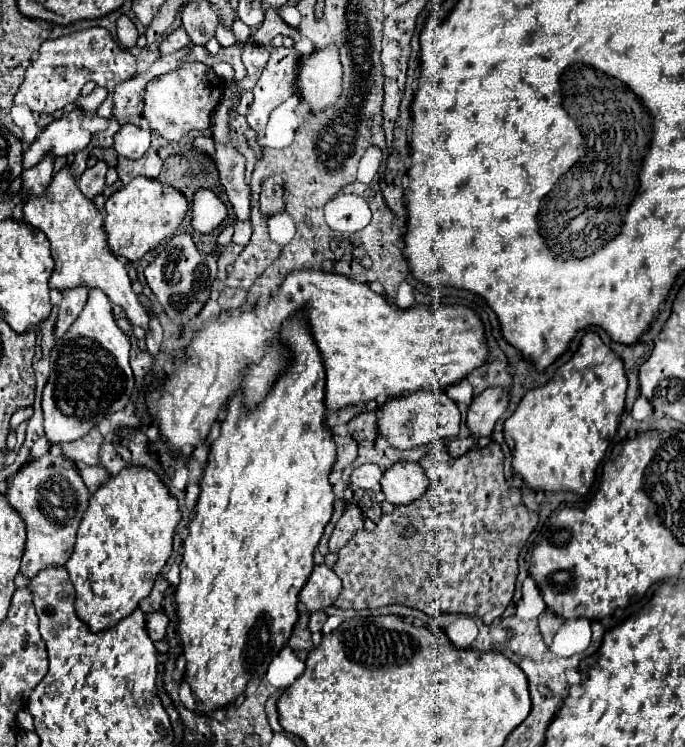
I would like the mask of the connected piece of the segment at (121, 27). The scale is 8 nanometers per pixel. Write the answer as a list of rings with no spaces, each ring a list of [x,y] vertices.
[[[121,16],[117,20],[117,38],[119,42],[125,46],[125,48],[133,48],[137,44],[137,26],[127,18],[127,16]]]

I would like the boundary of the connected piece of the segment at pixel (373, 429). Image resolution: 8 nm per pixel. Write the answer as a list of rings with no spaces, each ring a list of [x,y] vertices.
[[[365,412],[365,414],[359,414],[357,418],[353,418],[349,424],[347,424],[351,436],[361,442],[361,440],[371,440],[375,442],[379,438],[379,432],[377,432],[377,416],[373,412]]]

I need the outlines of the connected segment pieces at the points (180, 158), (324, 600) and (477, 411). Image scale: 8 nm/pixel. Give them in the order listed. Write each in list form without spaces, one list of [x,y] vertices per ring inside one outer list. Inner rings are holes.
[[[187,150],[185,154],[169,156],[157,180],[167,186],[175,186],[179,192],[185,194],[187,200],[193,200],[199,188],[207,188],[224,200],[225,190],[219,182],[215,162],[207,154],[201,154],[197,150]]]
[[[321,564],[313,568],[307,584],[299,594],[299,600],[309,612],[317,612],[333,606],[339,594],[341,594],[341,580],[331,568]]]
[[[487,388],[477,394],[469,406],[467,426],[475,438],[489,436],[495,422],[509,406],[509,390],[507,388]]]

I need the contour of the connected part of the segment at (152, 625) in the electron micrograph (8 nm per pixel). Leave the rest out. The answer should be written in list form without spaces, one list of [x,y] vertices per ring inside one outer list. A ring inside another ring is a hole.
[[[151,612],[145,616],[147,618],[147,632],[151,640],[163,640],[167,626],[169,626],[169,618],[163,612]]]

